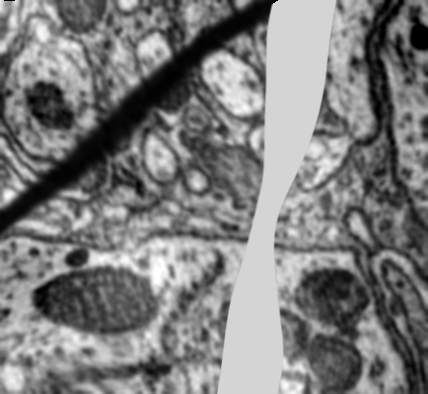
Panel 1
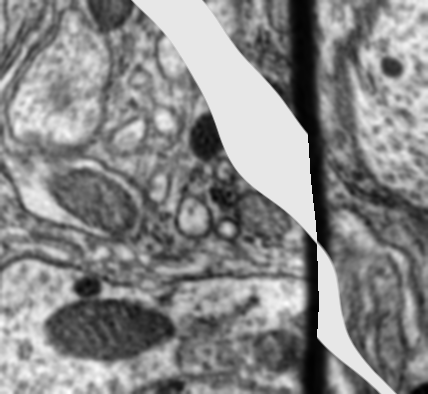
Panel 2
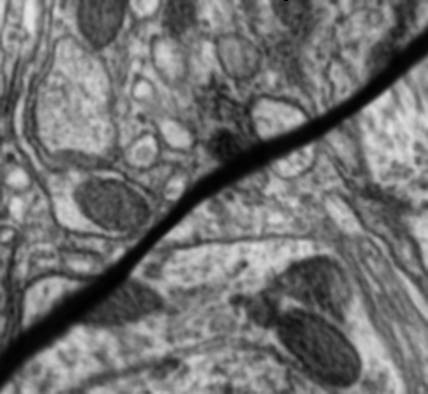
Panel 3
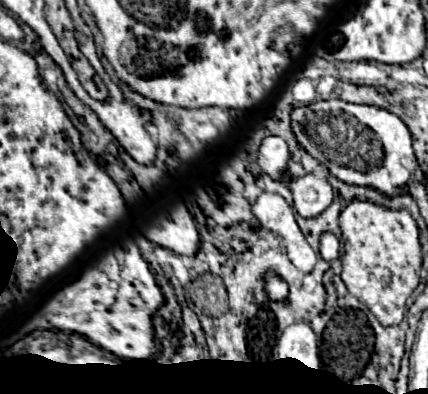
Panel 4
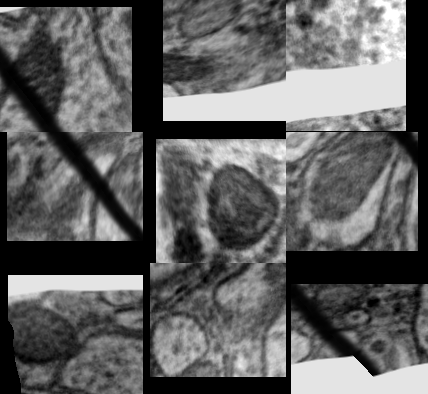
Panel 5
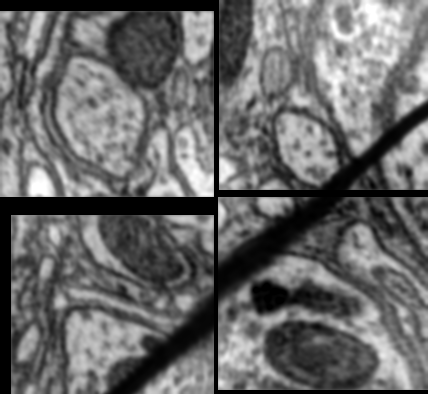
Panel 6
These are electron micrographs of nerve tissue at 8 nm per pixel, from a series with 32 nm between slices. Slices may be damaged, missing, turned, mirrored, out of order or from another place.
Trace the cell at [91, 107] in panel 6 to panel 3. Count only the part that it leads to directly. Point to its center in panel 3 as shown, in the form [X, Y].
[74, 101]

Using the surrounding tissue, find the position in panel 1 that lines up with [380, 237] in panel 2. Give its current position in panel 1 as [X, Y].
[380, 240]

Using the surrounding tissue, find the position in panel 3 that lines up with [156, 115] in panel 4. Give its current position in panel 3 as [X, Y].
[313, 227]

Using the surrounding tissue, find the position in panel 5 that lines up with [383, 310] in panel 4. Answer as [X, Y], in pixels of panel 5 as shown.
[70, 368]

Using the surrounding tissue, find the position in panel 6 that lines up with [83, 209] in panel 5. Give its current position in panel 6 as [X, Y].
[307, 99]

